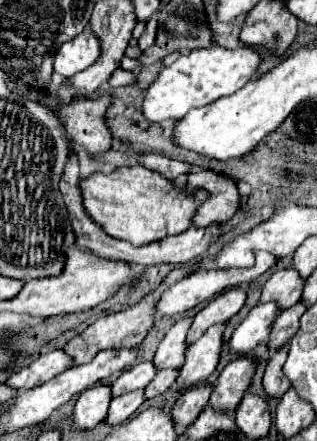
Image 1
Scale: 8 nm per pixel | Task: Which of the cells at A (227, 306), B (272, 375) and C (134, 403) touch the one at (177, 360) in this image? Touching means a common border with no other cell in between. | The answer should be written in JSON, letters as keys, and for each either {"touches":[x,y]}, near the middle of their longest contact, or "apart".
{"A":{"touches":[187,332]},"B":"apart","C":"apart"}

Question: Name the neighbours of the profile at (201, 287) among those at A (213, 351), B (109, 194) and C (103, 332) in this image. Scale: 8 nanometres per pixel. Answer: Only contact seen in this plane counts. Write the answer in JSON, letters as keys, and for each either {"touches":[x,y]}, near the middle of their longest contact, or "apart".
{"A":"apart","B":"apart","C":{"touches":[169,287]}}

